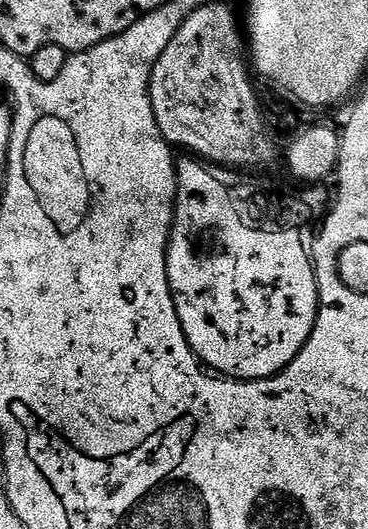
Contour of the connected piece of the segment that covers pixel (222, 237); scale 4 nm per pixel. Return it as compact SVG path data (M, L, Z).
M187 158L189 159L184 163L182 160L181 163L181 197L175 200L175 220L171 223L171 241L167 244L167 276L171 286L171 296L177 309L177 317L200 364L206 365L212 372L223 377L244 381L269 379L285 370L295 360L297 353L301 353L301 349L309 341L315 328L315 318L319 312L319 294L315 280L315 267L311 263L308 244L306 242L303 244L304 236L297 233L251 235L251 231L243 231L243 227L235 223L235 215L231 215L231 207L227 207L227 195L223 195L222 189L211 180L211 175L207 175L207 165L194 158Z

